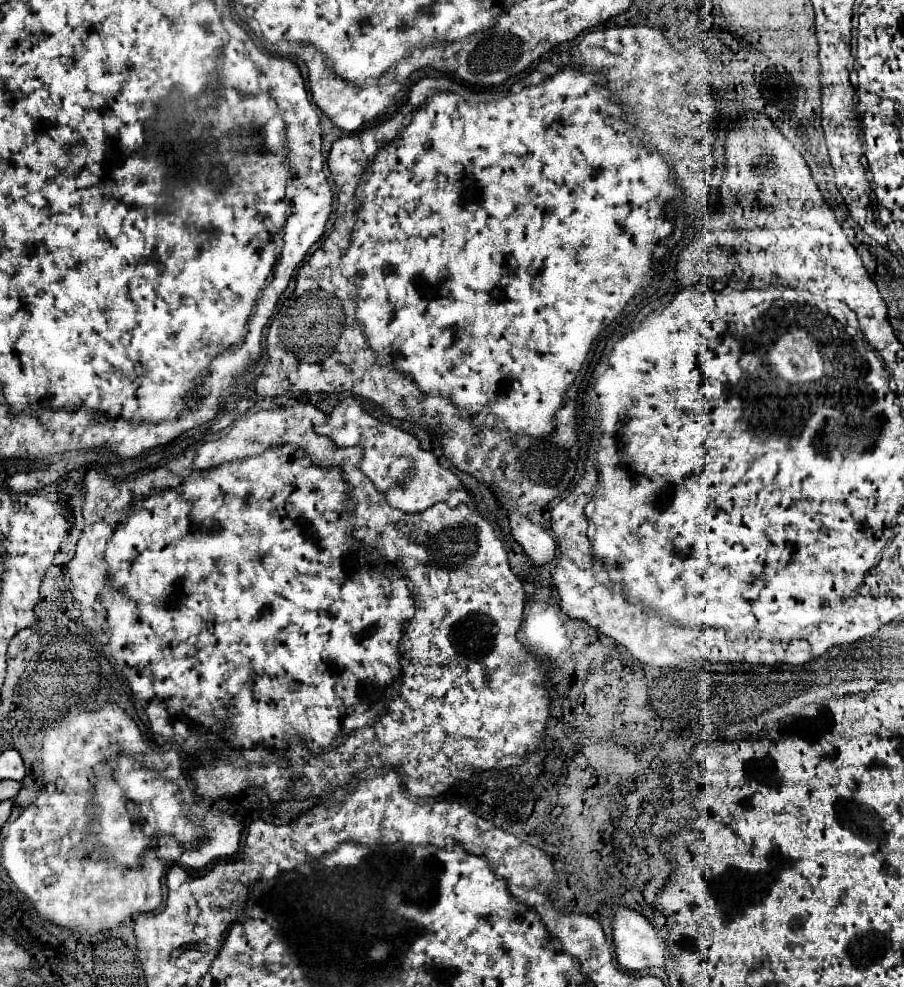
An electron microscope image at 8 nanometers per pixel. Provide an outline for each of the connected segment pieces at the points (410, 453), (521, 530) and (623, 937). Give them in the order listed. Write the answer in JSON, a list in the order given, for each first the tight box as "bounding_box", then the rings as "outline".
[{"bounding_box":[315,398,475,512],"outline":[[[347,398],[339,402],[329,412],[329,422],[325,426],[317,426],[315,432],[329,436],[339,448],[361,444],[365,452],[359,470],[371,478],[371,482],[377,486],[379,492],[385,494],[387,502],[393,508],[399,508],[403,512],[421,512],[437,502],[447,502],[453,508],[459,504],[467,504],[475,512],[475,500],[469,496],[469,492],[451,470],[439,466],[435,456],[431,452],[425,452],[415,436],[393,424],[383,424],[381,420],[365,412],[359,400]]]},{"bounding_box":[503,504,555,566],"outline":[[[503,504],[509,512],[511,520],[511,534],[521,544],[523,552],[529,556],[529,562],[533,566],[543,566],[555,558],[555,540],[549,532],[545,532],[541,526],[529,522],[529,518],[519,516],[513,508],[513,504]]]},{"bounding_box":[613,906,667,970],"outline":[[[613,906],[613,946],[617,962],[629,970],[665,966],[667,946],[659,940],[647,918],[629,908]]]}]

